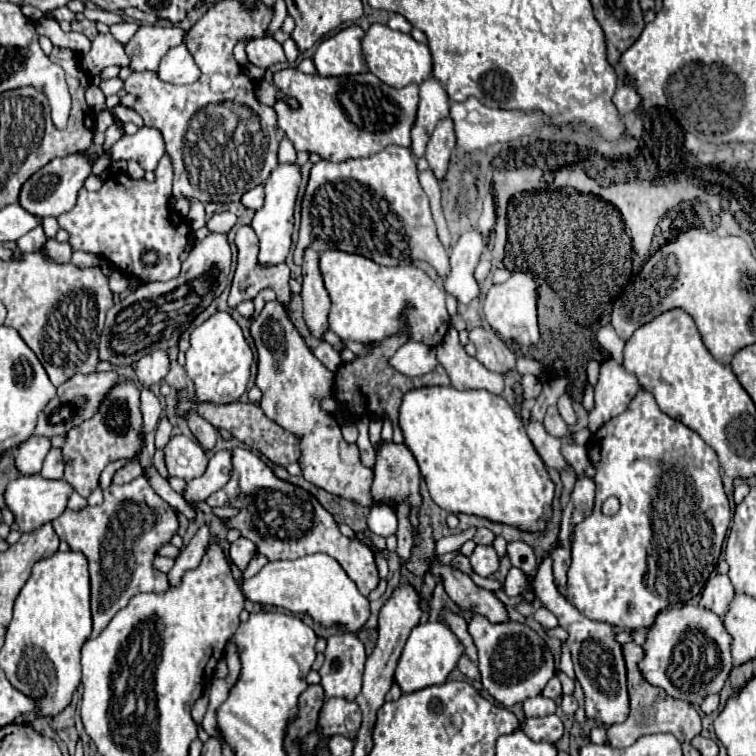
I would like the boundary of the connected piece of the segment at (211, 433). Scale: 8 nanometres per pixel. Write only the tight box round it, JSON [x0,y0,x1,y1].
[188,414,218,450]

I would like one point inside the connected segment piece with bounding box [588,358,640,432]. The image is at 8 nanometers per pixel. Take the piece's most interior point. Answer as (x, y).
(616, 387)

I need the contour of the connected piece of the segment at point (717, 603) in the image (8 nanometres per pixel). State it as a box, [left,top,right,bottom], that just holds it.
[700,574,734,618]

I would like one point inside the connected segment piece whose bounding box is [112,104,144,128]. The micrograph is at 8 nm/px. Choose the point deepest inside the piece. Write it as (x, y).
(121, 112)

